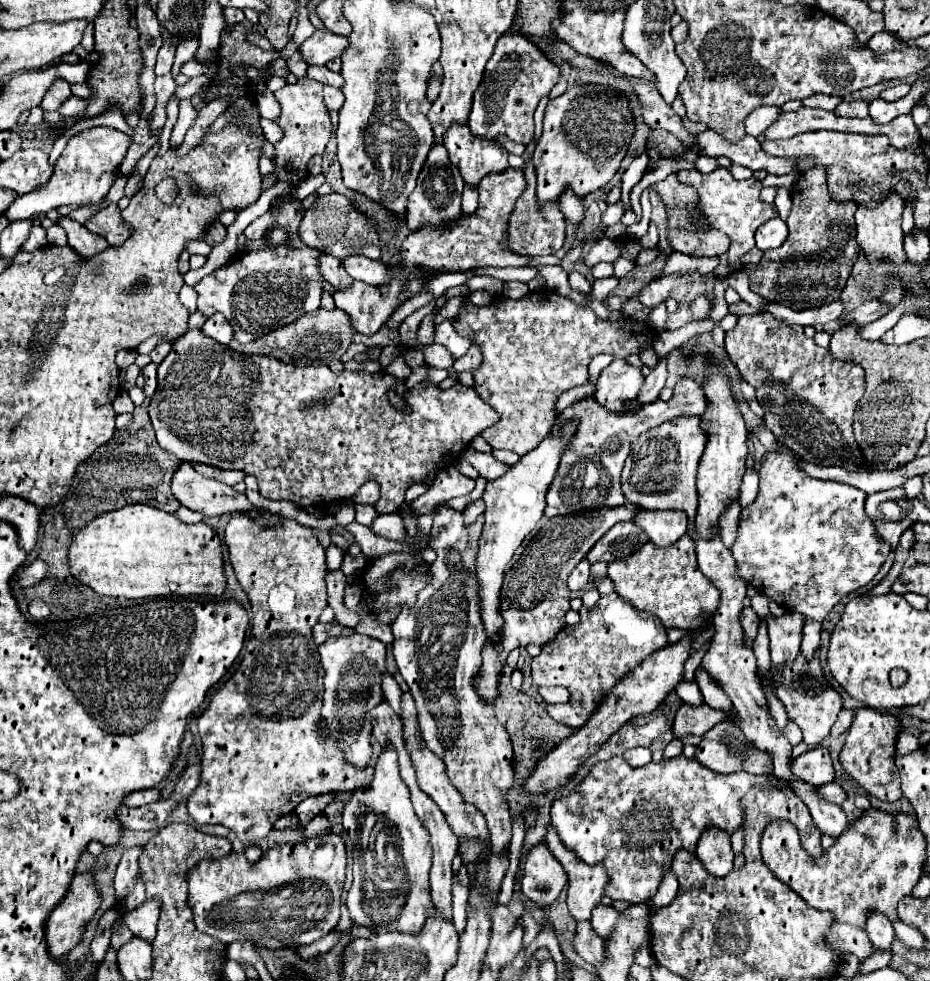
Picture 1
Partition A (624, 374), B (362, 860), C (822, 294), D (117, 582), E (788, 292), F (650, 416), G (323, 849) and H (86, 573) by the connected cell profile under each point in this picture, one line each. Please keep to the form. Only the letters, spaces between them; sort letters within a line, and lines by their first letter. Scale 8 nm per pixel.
A
B
C E
D H
F
G

